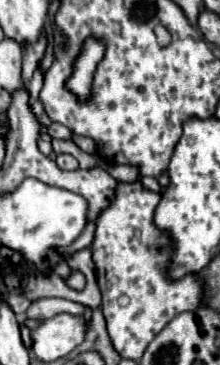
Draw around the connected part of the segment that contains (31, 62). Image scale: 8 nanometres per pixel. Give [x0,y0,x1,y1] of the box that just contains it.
[22,34,46,82]

